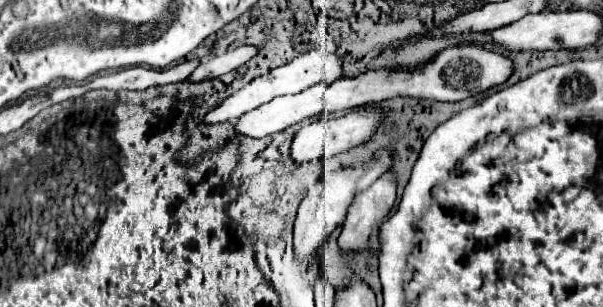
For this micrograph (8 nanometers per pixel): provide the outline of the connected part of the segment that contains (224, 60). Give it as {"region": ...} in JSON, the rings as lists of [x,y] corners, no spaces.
{"region":[[[245,45],[245,47],[239,47],[239,49],[227,51],[223,55],[205,59],[205,61],[201,61],[201,67],[197,67],[197,71],[191,77],[187,77],[187,81],[205,81],[205,79],[221,77],[221,75],[225,75],[229,71],[239,69],[249,59],[253,59],[257,53],[259,53],[259,47]]]}

